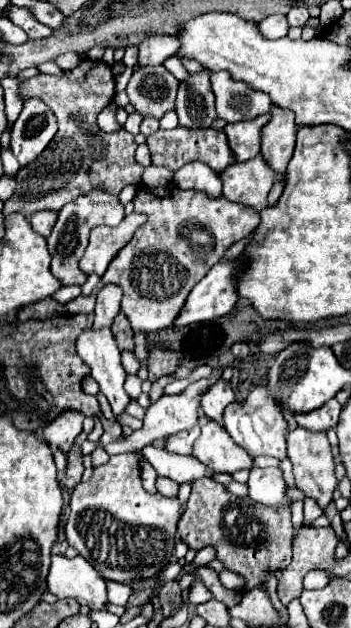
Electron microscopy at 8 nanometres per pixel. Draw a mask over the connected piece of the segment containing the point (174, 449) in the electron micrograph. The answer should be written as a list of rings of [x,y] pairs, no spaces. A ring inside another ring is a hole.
[[[193,427],[191,431],[181,431],[175,435],[165,437],[163,449],[169,453],[179,453],[179,455],[193,455],[193,443],[199,437],[199,427]]]

